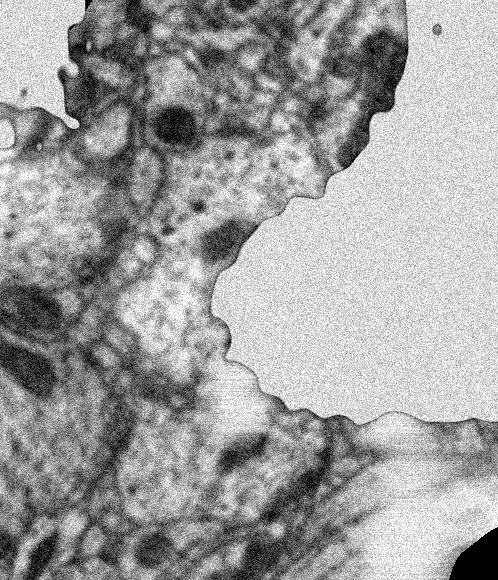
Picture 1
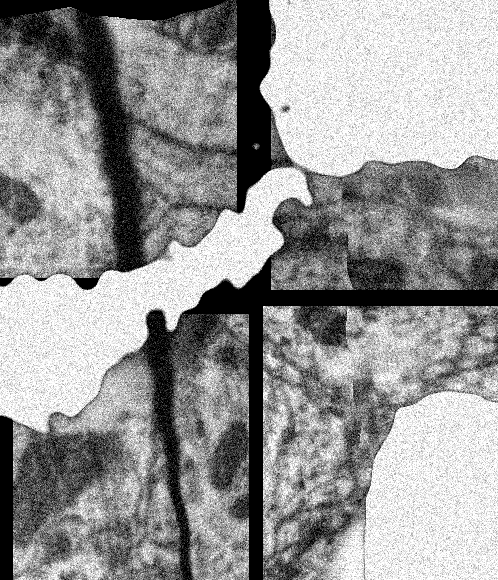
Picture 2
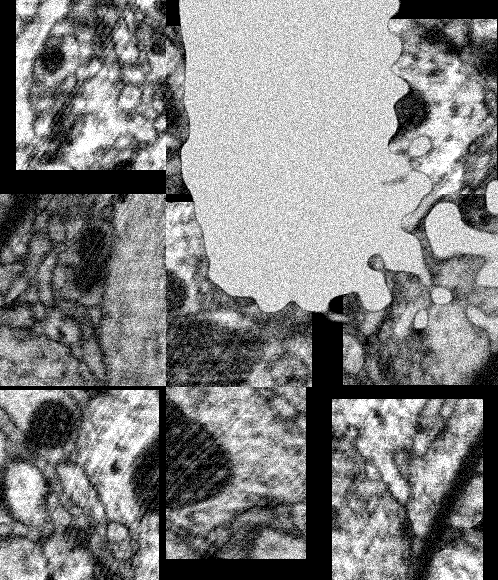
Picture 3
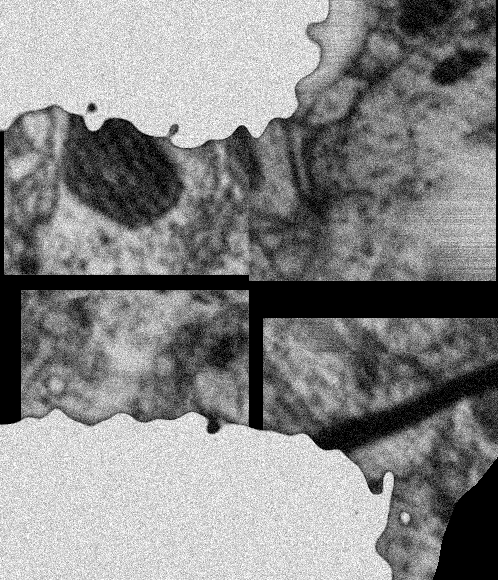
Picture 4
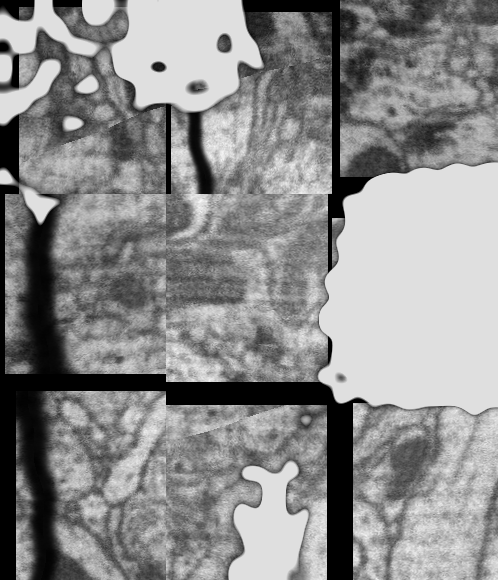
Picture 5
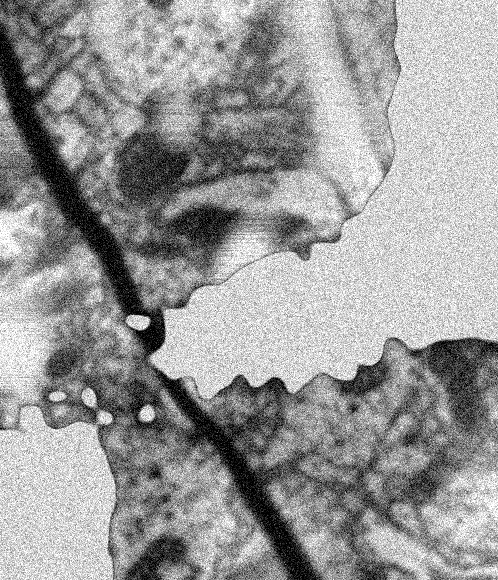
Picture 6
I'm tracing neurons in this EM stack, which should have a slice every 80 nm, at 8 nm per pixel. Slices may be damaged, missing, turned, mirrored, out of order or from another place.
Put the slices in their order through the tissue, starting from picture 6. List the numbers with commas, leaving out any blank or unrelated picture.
6, 2, 1, 3, 5, 4

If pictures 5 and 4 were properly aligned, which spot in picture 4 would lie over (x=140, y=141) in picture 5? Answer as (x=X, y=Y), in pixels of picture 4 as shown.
(x=16, y=206)

